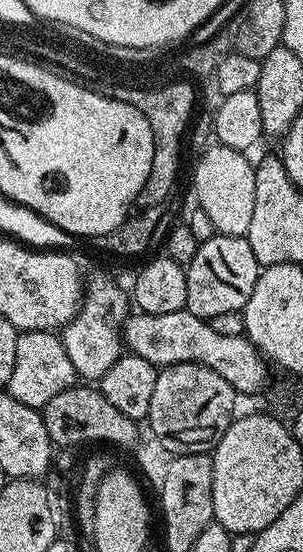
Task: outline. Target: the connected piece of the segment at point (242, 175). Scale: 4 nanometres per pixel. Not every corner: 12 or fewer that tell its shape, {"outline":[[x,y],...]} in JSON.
{"outline":[[213,146],[194,167],[197,210],[217,234],[245,236],[255,164]]}

